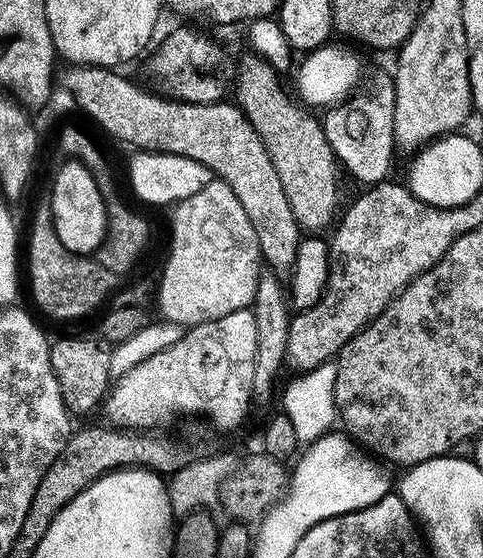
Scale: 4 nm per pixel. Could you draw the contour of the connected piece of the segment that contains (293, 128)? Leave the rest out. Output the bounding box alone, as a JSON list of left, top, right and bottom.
[233,53,340,233]

